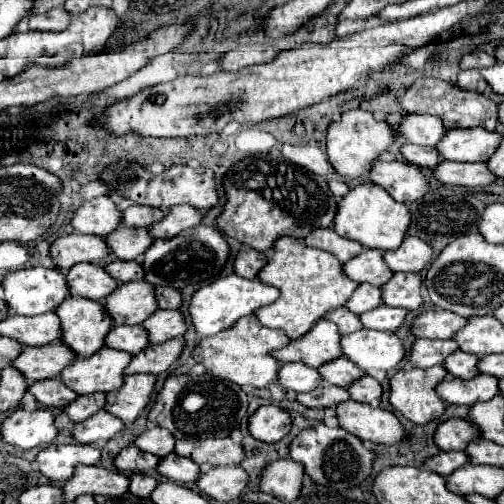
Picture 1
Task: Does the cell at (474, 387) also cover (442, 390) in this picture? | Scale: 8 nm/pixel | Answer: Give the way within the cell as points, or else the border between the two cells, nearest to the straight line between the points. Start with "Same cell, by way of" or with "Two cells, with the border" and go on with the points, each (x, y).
Same cell, by way of (462, 398)

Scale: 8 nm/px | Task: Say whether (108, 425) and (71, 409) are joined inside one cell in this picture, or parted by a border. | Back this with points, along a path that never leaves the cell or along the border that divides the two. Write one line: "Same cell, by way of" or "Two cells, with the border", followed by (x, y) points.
Two cells, with the border (76, 423), (86, 420), (87, 418), (89, 418), (89, 416), (92, 416), (93, 414), (96, 414), (99, 410), (103, 409)

